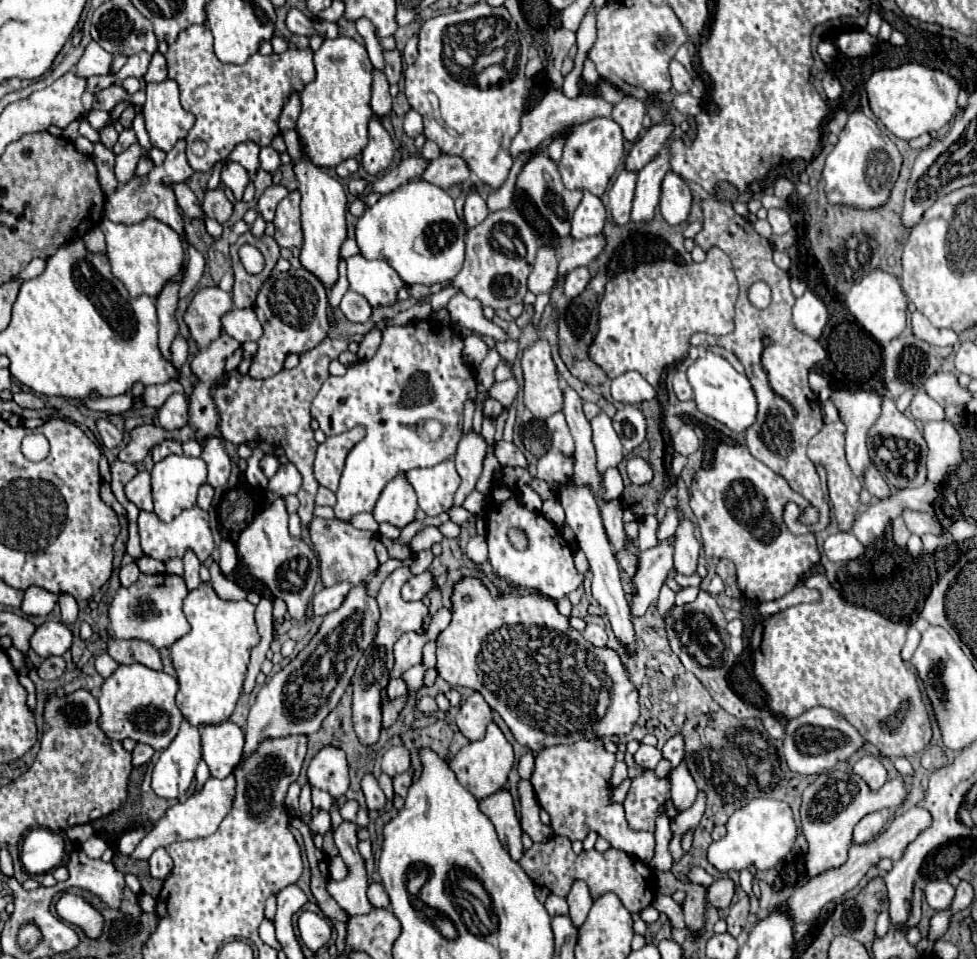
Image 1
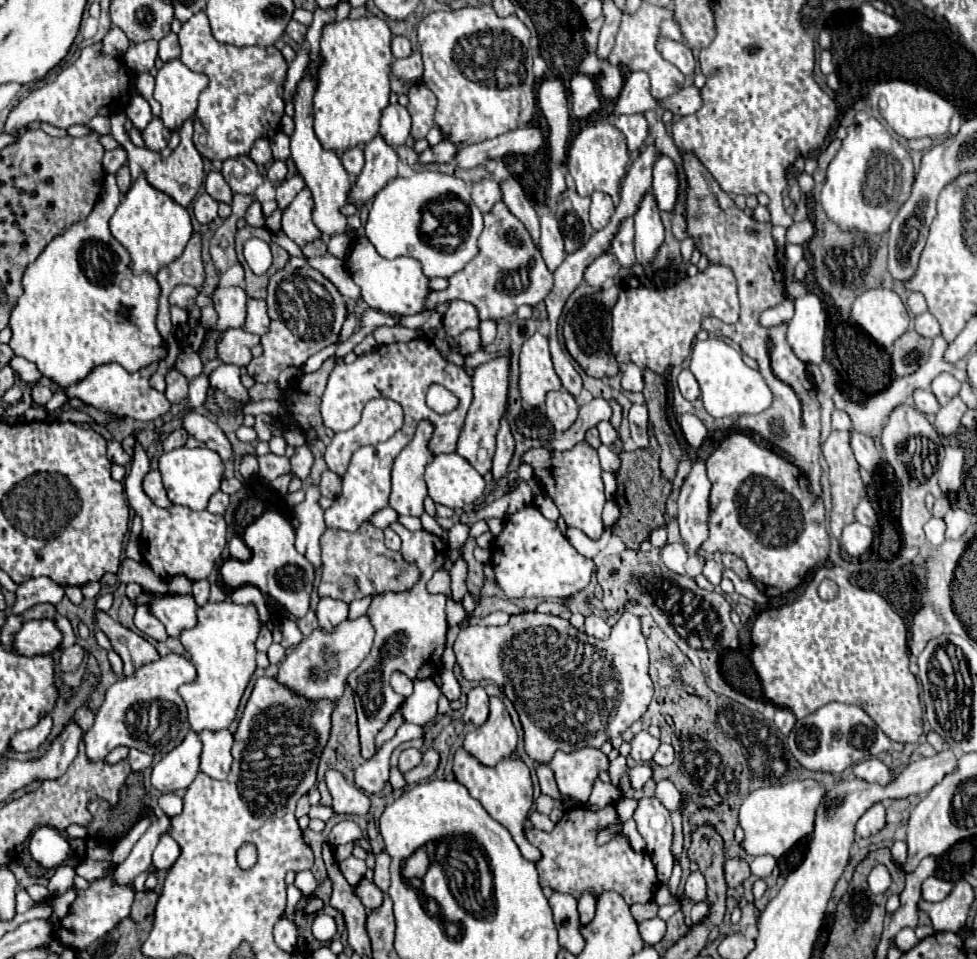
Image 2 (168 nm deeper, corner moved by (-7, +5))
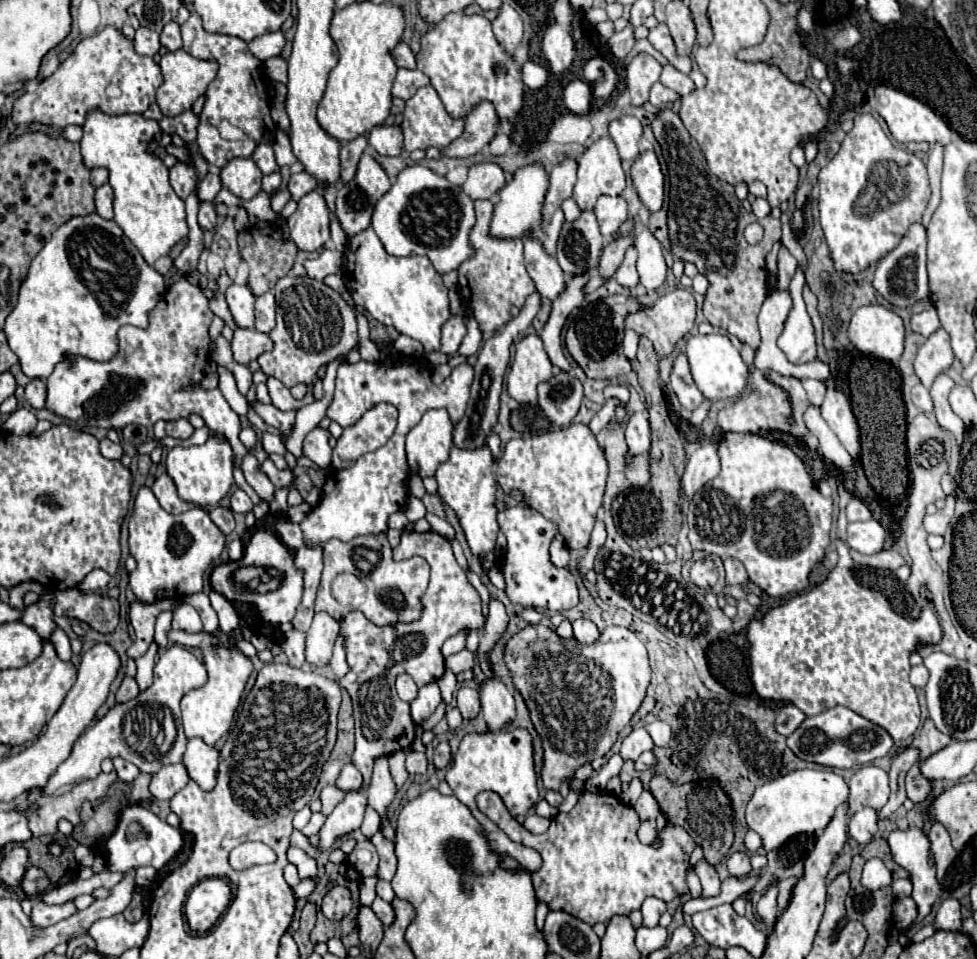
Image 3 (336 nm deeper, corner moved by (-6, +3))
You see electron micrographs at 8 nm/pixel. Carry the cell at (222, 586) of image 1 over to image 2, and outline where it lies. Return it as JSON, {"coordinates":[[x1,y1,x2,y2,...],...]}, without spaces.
{"coordinates":[[242,586,242,588,232,590,232,592,228,594,228,598,230,598,232,602,236,602,236,604,248,604,248,602,256,604,258,614,260,614,260,620,262,620,264,624,268,622,270,612,268,612,268,608,266,608,266,598,262,596,262,592,258,592,258,588,254,588,254,586]]}

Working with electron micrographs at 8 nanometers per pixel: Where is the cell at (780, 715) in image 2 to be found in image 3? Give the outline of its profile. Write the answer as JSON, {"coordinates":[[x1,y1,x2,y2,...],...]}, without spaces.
{"coordinates":[[787,704,787,706,783,706,781,712,779,712,779,716,777,716,777,720,775,720,775,728,777,728,779,734,789,736,789,734,793,734,793,732,801,726,801,722,803,722,805,718,807,718,807,716,805,716,797,706]]}

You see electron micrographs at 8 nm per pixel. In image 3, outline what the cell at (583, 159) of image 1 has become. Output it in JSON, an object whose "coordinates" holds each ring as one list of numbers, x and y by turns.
{"coordinates":[[605,136,593,142,579,158,573,200,581,210,593,210,599,196,619,196,625,190,625,172,615,142]]}

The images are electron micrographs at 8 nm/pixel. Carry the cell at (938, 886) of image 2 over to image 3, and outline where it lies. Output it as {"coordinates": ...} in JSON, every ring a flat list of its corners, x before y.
{"coordinates":[[921,828,893,830,889,834,889,846,893,860,903,866,913,882,911,898,917,904,917,918,913,924,919,924,935,904,939,896,939,882,935,878,935,862,929,854,929,836]]}

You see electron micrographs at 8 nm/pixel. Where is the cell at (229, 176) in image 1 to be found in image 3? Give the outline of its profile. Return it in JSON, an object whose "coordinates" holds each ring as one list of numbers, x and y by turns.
{"coordinates":[[233,158,221,168,221,182,227,190,243,200,251,200,261,192,261,170,251,158]]}

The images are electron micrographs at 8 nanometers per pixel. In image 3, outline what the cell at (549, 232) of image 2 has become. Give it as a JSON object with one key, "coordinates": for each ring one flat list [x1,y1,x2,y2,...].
{"coordinates":[[565,156,561,162,557,162,549,174,549,192,543,206,543,218,545,222,551,220,551,214,561,206,565,198,573,194,573,186,577,180,577,160]]}

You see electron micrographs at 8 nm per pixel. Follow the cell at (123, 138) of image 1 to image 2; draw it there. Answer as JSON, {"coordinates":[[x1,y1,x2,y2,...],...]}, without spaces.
{"coordinates":[[124,146,108,150,102,158,102,168,106,174,114,174,122,164,126,164,126,148]]}

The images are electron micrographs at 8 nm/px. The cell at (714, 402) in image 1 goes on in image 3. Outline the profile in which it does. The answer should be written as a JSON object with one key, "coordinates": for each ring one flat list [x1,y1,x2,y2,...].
{"coordinates":[[707,334,707,336,691,336,687,340,685,354,689,358,691,374,697,384,697,388,703,392,705,398,709,400,719,400,719,398,733,398,733,396,743,396,747,392,747,378,749,378,749,368,741,360,739,350,731,344,731,340,725,334]]}

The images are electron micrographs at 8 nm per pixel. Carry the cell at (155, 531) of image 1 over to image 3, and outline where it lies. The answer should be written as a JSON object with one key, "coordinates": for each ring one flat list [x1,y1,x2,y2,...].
{"coordinates":[[141,488,129,518,129,552,137,560,137,570,129,576,135,596,153,604,163,598,185,598,201,592,203,572,225,548,225,536,201,508,187,510,179,516,161,508,149,488]]}

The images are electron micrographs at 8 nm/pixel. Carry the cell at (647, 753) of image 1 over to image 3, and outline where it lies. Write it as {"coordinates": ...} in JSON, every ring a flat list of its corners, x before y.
{"coordinates":[[635,728,621,744,619,754,623,756,623,760,635,760,639,754,643,754,645,750,653,748,653,740,647,734,645,728]]}

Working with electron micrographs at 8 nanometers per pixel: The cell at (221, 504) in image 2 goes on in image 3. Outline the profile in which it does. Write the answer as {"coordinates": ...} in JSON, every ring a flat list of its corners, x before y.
{"coordinates":[[213,508,213,512,209,514,213,524,225,534,229,536,235,530,235,520,233,520,233,512,227,508]]}

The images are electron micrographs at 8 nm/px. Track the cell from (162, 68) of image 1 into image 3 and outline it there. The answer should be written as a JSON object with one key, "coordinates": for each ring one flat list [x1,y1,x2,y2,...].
{"coordinates":[[173,20,173,22,167,22,167,24,163,26,161,46,165,46,169,52,181,48,181,32,179,32,179,24,177,24,175,20]]}

